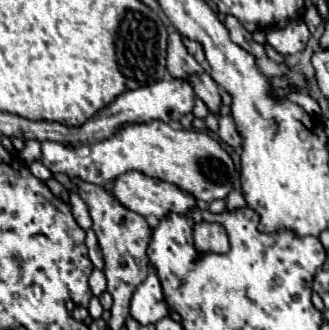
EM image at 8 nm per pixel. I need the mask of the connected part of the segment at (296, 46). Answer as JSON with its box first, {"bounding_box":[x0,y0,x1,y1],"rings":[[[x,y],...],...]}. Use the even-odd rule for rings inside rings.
{"bounding_box":[265,19,311,55],"rings":[[[293,19],[285,29],[279,27],[271,27],[265,31],[267,43],[281,55],[295,55],[299,51],[305,49],[311,33],[307,29],[307,25],[303,23],[303,19]]]}

